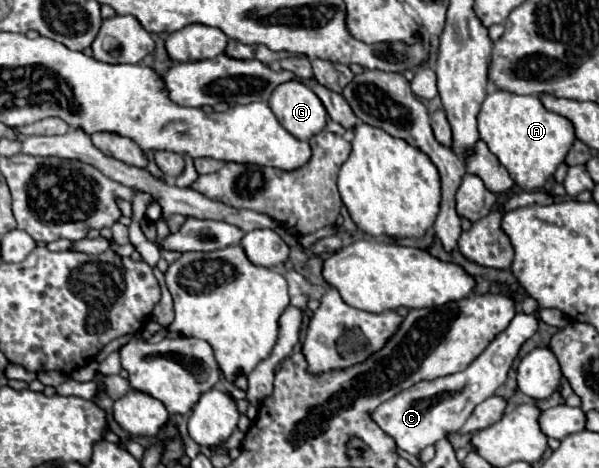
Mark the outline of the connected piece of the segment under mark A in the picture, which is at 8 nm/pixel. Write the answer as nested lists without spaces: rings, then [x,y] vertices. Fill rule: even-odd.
[[[492,82],[488,84],[487,98],[479,112],[479,136],[509,170],[513,182],[527,192],[541,188],[553,176],[575,142],[573,124],[565,116],[549,112],[539,96],[511,94],[499,90]]]

